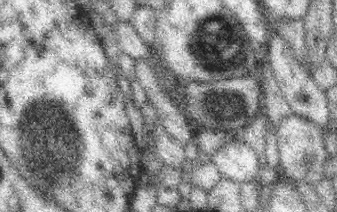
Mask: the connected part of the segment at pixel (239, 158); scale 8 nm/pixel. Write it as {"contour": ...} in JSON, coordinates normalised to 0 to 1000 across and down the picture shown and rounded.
{"contour":[[[691,632],[626,750],[659,835],[709,868],[760,854],[777,821],[780,788],[763,722],[733,675],[697,656]]]}

